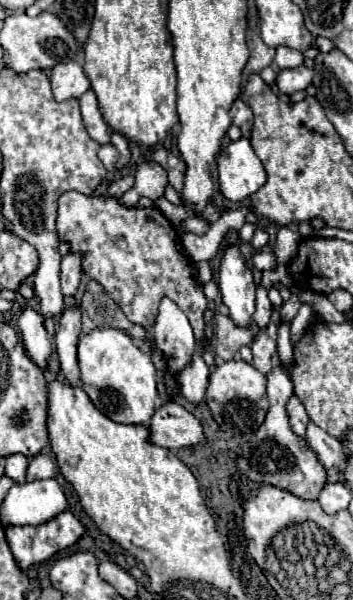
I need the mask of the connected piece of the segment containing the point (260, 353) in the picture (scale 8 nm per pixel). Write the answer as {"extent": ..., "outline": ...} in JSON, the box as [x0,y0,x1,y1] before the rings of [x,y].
{"extent":[251,308,279,374],"outline":[[[273,308],[273,316],[271,316],[271,322],[265,330],[261,330],[261,334],[255,336],[253,344],[251,344],[251,350],[253,350],[253,366],[267,374],[271,368],[279,366],[279,354],[275,350],[275,342],[277,342],[277,328],[279,328],[279,314],[277,314],[277,308]]]}

